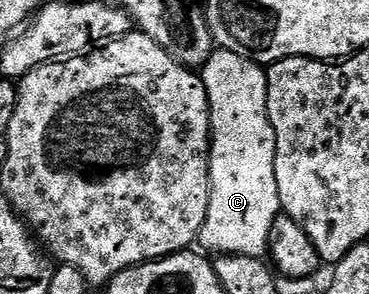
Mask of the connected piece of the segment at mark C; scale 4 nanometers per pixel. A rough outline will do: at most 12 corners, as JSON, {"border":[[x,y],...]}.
{"border":[[219,48],[198,243],[266,257],[281,214],[264,65]]}

